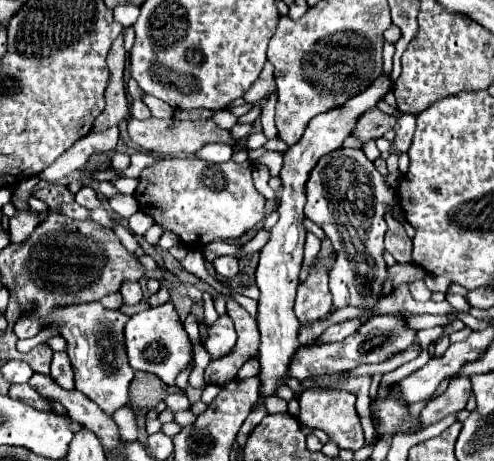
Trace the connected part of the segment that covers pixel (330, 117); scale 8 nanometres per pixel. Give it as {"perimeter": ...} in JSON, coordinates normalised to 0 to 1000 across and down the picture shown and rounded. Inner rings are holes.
{"perimeter":[[[767,165],[739,200],[727,208],[702,217],[702,226],[638,252],[617,291],[601,312],[593,312],[577,330],[573,364],[569,364],[569,395],[573,395],[573,416],[565,421],[565,477],[549,495],[545,525],[528,542],[528,560],[520,573],[516,590],[516,616],[528,633],[524,642],[524,664],[520,664],[520,703],[528,716],[528,751],[524,751],[524,785],[528,785],[528,876],[536,863],[553,859],[565,837],[573,837],[585,820],[581,798],[589,790],[589,772],[605,759],[605,694],[593,677],[593,655],[597,655],[597,629],[605,616],[605,590],[613,573],[613,529],[617,529],[617,495],[613,495],[613,447],[617,447],[617,395],[646,351],[650,338],[682,325],[694,304],[715,286],[719,260],[747,234],[755,234],[783,200],[787,200],[787,165]]]}

